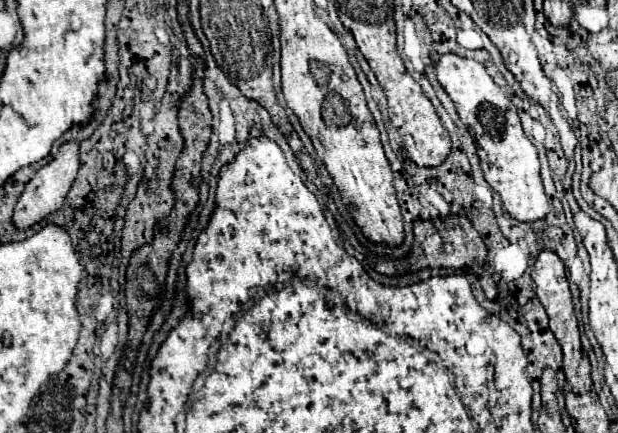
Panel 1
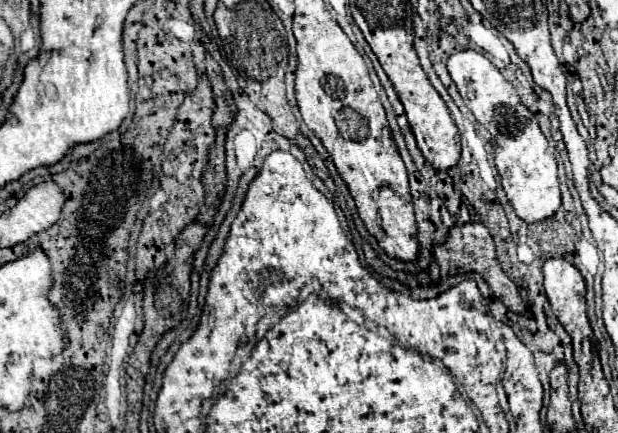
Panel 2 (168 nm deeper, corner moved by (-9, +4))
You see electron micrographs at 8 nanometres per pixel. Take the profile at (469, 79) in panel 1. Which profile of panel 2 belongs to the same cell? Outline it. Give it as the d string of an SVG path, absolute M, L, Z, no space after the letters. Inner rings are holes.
M460 51L448 59L448 71L456 83L466 107L474 113L476 121L484 125L496 147L496 169L500 175L502 189L510 199L516 215L526 223L536 223L552 217L560 209L560 187L556 159L548 149L548 139L538 127L536 117L522 105L516 89L502 73L478 51Z

